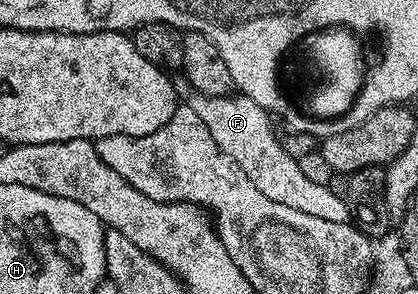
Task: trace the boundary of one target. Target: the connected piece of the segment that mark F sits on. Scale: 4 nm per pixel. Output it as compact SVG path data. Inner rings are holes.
M183 76L176 77L174 83L176 95L189 95L185 98L186 105L191 106L193 112L197 112L197 116L201 116L205 128L209 128L209 136L217 140L217 148L225 152L225 156L229 156L229 160L233 160L237 168L241 168L241 172L245 172L245 176L253 180L253 184L257 184L257 192L269 196L269 200L277 200L277 204L285 204L289 208L297 208L300 212L306 212L308 216L318 216L323 220L337 220L338 222L348 221L349 215L345 203L334 194L330 186L322 186L308 180L301 172L299 159L289 156L289 152L285 152L285 148L279 143L278 137L274 133L271 135L272 115L268 111L262 110L256 102L242 96L217 98L208 94L194 93L186 77Z

